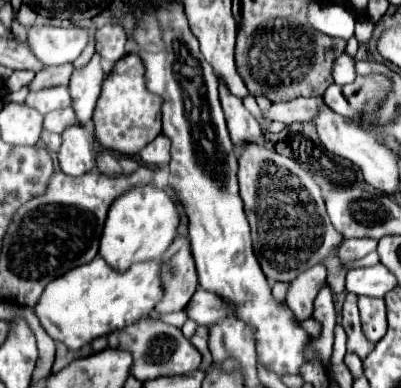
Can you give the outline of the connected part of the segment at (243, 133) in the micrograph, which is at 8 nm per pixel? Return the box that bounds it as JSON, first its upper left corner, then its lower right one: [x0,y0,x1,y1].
[220,81,260,149]

